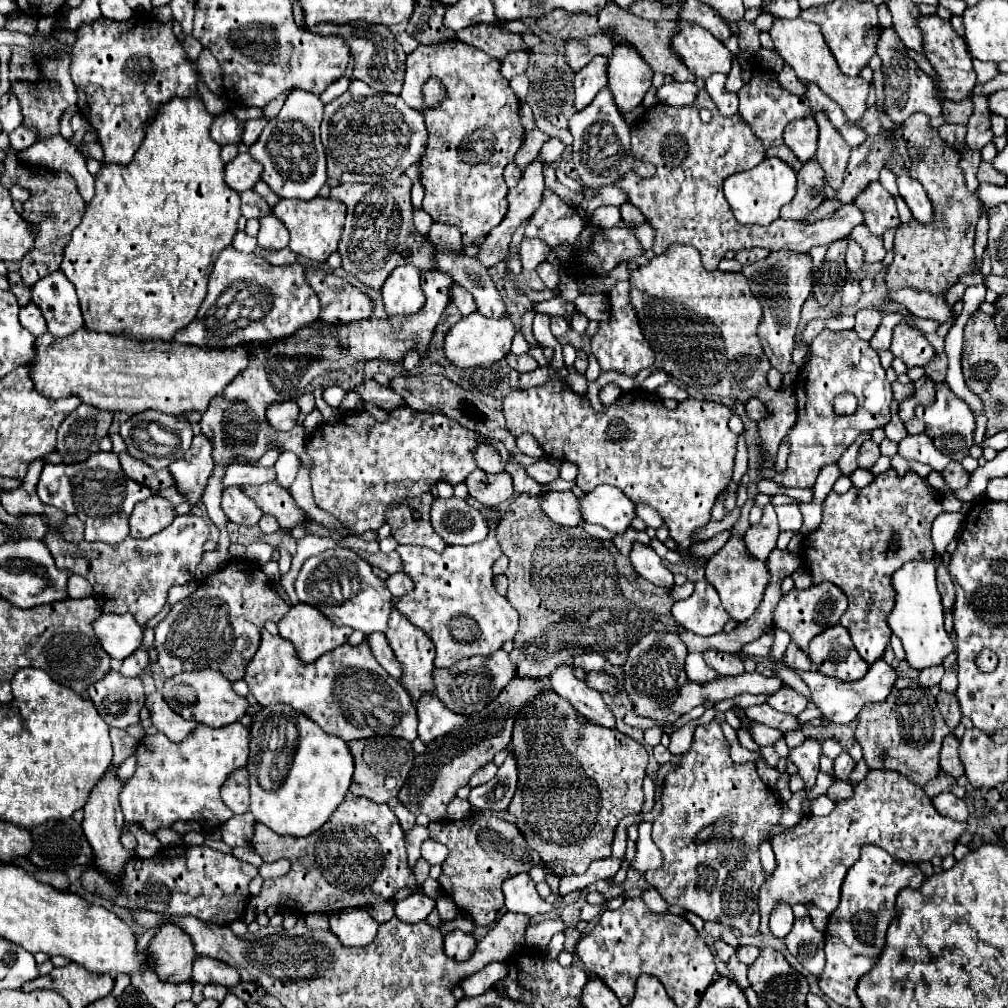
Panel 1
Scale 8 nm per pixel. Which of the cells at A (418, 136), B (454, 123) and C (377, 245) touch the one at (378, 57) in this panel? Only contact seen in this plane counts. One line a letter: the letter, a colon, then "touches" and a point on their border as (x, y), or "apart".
A: touches (374, 88)
B: touches (404, 74)
C: apart

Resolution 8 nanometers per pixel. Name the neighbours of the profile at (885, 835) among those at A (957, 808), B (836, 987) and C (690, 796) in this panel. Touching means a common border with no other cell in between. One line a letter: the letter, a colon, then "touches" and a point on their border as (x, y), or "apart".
A: touches (945, 815)
B: touches (859, 858)
C: touches (758, 904)

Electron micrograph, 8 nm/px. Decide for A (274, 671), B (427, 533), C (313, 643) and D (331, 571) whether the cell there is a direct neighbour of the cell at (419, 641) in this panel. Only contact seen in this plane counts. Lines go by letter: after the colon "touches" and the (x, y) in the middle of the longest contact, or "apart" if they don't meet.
A: touches (407, 692)
B: apart
C: apart
D: touches (388, 620)

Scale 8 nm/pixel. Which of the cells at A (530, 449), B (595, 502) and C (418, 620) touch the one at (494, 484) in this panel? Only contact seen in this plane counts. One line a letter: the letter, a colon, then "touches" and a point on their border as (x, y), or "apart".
A: apart
B: apart
C: touches (480, 502)

